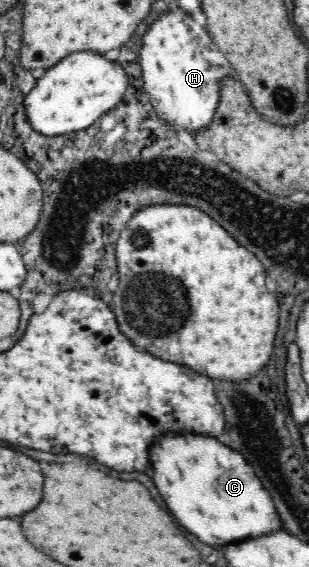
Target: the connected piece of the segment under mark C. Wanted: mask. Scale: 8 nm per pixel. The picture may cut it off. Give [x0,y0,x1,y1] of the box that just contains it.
[152,435,282,549]

